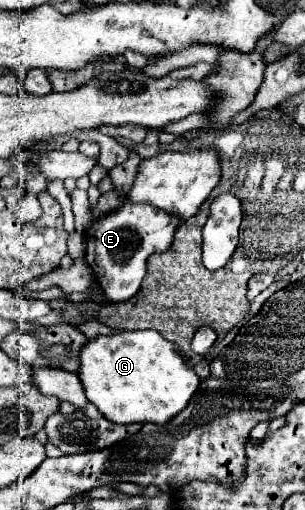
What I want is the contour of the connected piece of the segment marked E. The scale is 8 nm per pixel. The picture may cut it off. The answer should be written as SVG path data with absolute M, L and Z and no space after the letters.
M125 202L119 210L101 216L87 228L85 260L111 302L125 302L139 292L147 270L147 258L157 250L167 250L171 246L177 226L179 220L173 220L173 216L167 216L151 204Z

